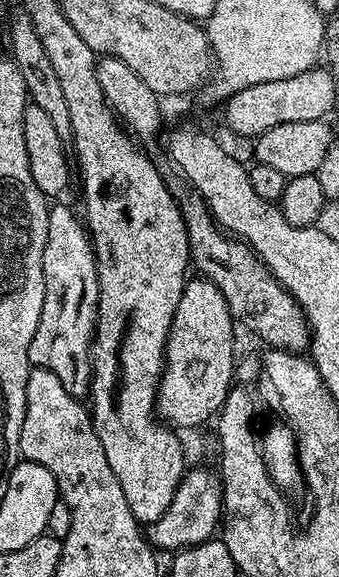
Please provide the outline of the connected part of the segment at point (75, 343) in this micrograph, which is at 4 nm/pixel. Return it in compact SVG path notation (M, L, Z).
M52 205L47 211L47 239L43 252L43 279L45 280L45 304L29 344L29 360L32 367L52 370L65 384L65 392L80 400L88 397L91 389L91 340L95 332L95 313L99 303L99 275L95 273L95 251L91 245L88 231L81 221L67 206Z

